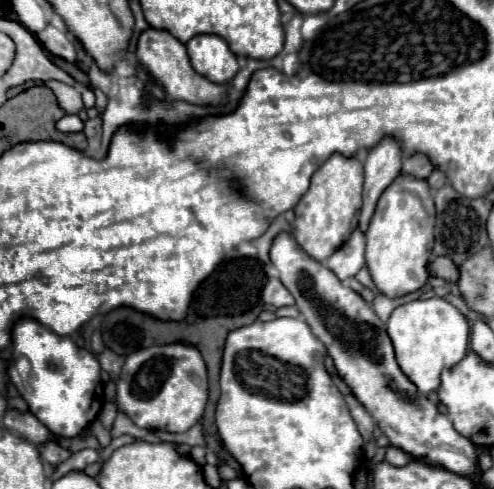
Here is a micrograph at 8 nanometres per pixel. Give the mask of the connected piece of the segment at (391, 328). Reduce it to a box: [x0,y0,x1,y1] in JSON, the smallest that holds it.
[387,296,467,394]

